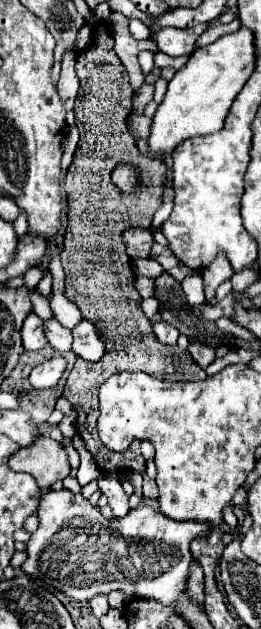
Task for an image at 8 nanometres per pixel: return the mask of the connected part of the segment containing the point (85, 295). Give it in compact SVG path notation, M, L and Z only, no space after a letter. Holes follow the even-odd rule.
M98 22L94 26L92 44L76 54L76 74L80 78L80 90L74 102L74 116L80 130L80 142L64 178L64 190L68 196L68 228L64 234L64 248L60 252L66 274L64 296L80 308L82 318L96 326L100 338L106 344L106 352L98 362L76 358L62 396L68 398L78 412L76 432L82 436L86 450L92 454L100 470L104 470L108 462L108 474L122 470L136 470L144 474L146 460L140 452L140 440L132 442L126 452L104 450L102 442L98 440L96 418L100 384L112 374L120 372L120 368L140 368L154 378L176 382L206 380L206 372L192 360L188 350L182 350L178 344L164 346L156 342L156 336L152 334L152 322L144 316L140 308L142 298L134 288L132 260L126 254L122 232L130 226L144 226L144 220L146 228L150 228L152 214L164 202L164 182L168 180L168 168L162 160L156 162L142 156L136 148L136 140L126 130L126 120L130 116L128 102L132 104L134 90L128 82L126 68L114 52L114 38L106 22ZM118 162L134 162L142 168L144 180L138 194L122 196L120 190L112 184L110 174Z

